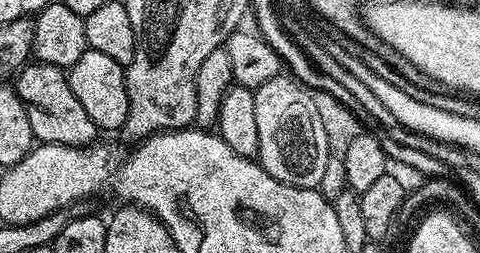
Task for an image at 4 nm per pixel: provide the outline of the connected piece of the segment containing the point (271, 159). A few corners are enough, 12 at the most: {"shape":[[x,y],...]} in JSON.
{"shape":[[283,73],[253,93],[257,162],[317,188],[330,143],[310,91]]}

